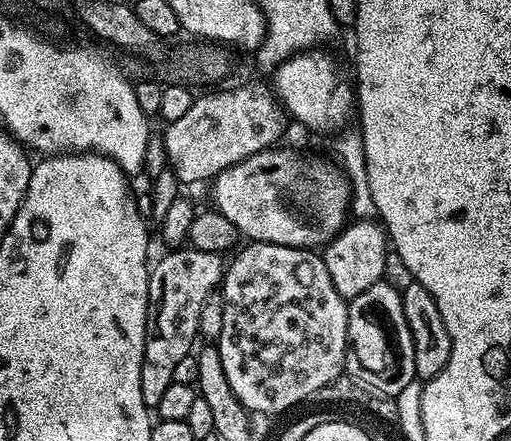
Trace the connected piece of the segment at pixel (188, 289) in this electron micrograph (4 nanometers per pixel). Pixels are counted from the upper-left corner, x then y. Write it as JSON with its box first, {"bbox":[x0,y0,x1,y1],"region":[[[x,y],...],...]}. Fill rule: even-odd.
{"bbox":[140,246,224,409],"region":[[[189,246],[170,250],[170,253],[150,269],[150,305],[146,311],[146,345],[144,362],[140,370],[140,390],[146,407],[157,409],[164,390],[174,383],[172,370],[180,358],[191,355],[194,340],[199,339],[198,323],[204,302],[221,285],[224,275],[224,260],[219,253],[201,252]]]}

